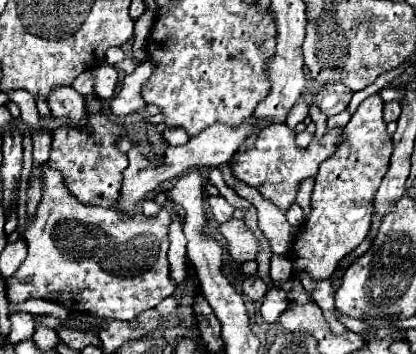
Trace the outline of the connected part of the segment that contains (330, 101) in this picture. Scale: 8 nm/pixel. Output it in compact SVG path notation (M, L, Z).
M327 83L317 93L315 103L327 117L331 117L331 115L337 115L337 113L345 111L347 103L351 101L351 95L353 95L353 91L347 89L347 85L343 85L343 83Z

